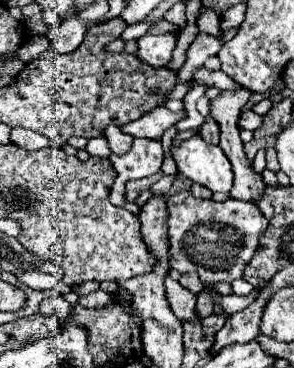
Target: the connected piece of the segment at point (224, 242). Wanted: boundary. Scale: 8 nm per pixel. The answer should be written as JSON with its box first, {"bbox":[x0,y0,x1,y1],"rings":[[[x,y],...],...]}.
{"bbox":[167,191,267,285],"rings":[[[181,191],[167,199],[169,207],[169,243],[171,243],[171,257],[169,263],[173,269],[177,269],[181,275],[185,273],[197,273],[203,285],[215,285],[221,281],[235,281],[243,277],[245,267],[253,259],[255,251],[259,249],[259,241],[263,231],[267,229],[267,219],[259,209],[255,209],[255,203],[243,203],[237,199],[227,199],[223,203],[195,199],[189,191]]]}

